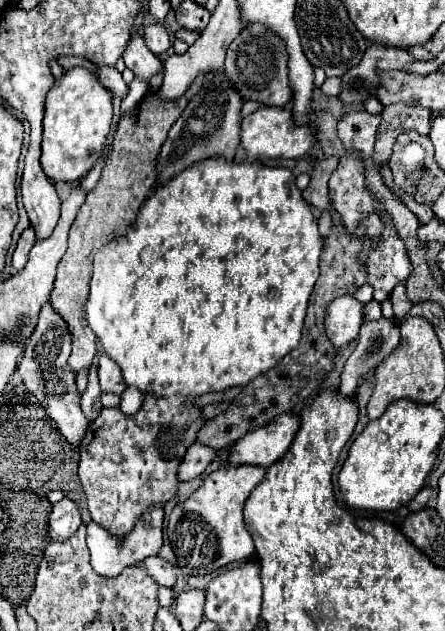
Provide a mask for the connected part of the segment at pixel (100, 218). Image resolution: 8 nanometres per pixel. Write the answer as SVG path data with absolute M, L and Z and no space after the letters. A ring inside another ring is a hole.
M199 74L195 82L189 86L189 90L177 98L177 100L161 100L157 92L145 96L137 106L123 114L119 120L119 128L113 138L113 146L109 152L109 158L103 166L101 178L91 190L75 218L69 230L69 248L59 262L57 268L57 280L51 290L51 304L53 308L63 316L63 320L69 324L69 330L73 334L73 352L69 358L69 364L73 372L79 372L85 366L91 366L91 360L97 352L97 338L93 330L87 326L87 316L85 316L85 302L87 302L87 290L89 290L89 280L93 274L93 256L95 250L103 246L107 240L105 236L113 226L125 226L135 218L135 212L143 204L145 196L151 192L157 172L155 172L155 160L159 156L159 150L163 142L167 139L169 128L173 122L181 116L183 106L191 100L203 87L204 75ZM153 140L163 140L163 142L153 142Z

